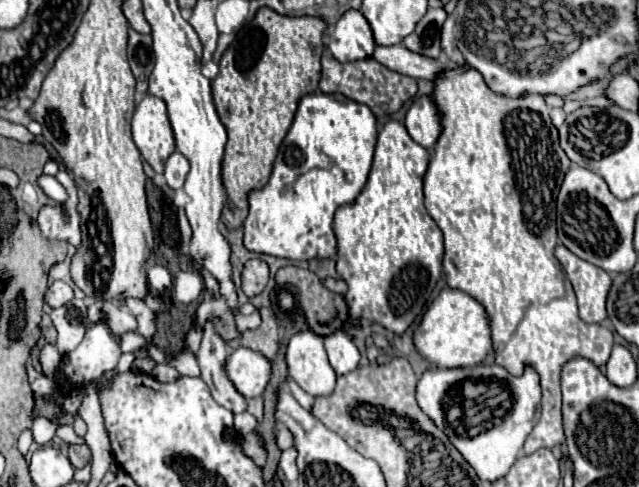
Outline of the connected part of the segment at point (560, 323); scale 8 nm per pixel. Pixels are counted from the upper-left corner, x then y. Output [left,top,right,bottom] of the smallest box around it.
[424,66,614,454]

